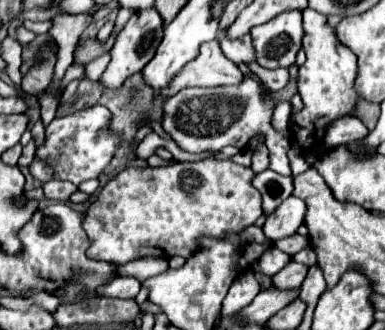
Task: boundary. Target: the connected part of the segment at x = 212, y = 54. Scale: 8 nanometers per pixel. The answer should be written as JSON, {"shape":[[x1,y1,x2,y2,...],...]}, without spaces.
{"shape":[[212,40,200,46,198,58,192,60,188,66,184,66,182,72,172,80,172,84,162,94,172,96,182,88,192,88,192,86,204,86,204,88,238,86,242,78,244,74,240,72,240,68,222,54,218,40]]}

